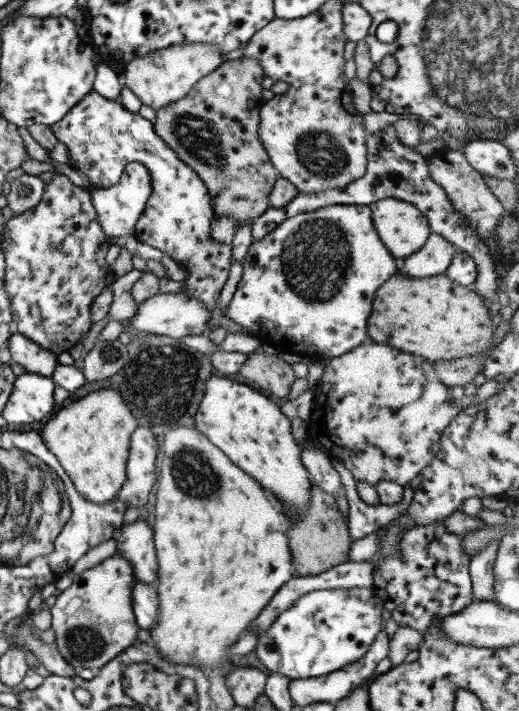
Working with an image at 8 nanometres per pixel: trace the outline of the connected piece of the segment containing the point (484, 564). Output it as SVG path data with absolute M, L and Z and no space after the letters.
M497 540L489 542L481 552L468 557L468 573L471 592L477 602L493 601L493 561L496 555Z

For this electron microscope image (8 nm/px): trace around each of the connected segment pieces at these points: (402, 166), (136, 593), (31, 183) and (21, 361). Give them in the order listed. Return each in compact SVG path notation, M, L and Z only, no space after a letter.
M391 125L371 134L366 134L366 158L367 164L364 174L361 175L361 178L349 182L347 186L329 188L329 190L323 190L323 192L315 194L301 194L297 191L295 198L283 208L275 209L270 206L268 210L265 210L263 214L250 222L252 241L261 240L275 226L281 225L281 222L297 214L304 214L327 205L370 205L372 202L384 198L394 198L415 205L421 214L425 215L430 233L441 236L453 245L458 252L465 252L471 257L475 261L477 272L476 282L471 288L483 299L488 299L487 302L495 298L494 291L497 289L495 279L497 279L497 276L488 249L484 242L476 236L473 228L466 226L462 216L452 210L453 206L451 206L447 194L429 176L425 158L411 147L401 144Z
M135 580L131 589L131 606L138 628L151 630L157 621L157 596L154 584Z
M23 173L10 183L9 193L5 195L7 208L12 215L22 214L39 202L44 188L38 176Z
M15 330L11 332L11 336L8 338L8 350L10 360L19 364L25 373L31 372L31 374L51 378L51 374L58 364L57 356L30 342L28 338Z

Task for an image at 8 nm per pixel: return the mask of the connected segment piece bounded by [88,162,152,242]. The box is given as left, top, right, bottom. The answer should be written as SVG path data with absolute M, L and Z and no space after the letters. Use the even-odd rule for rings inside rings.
M128 162L119 180L108 187L88 187L93 209L96 213L97 223L100 224L101 231L107 237L120 242L124 236L134 232L135 222L145 208L146 202L151 199L151 176L141 162Z

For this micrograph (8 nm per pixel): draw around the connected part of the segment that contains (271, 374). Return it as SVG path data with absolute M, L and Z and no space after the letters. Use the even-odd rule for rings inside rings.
M255 351L246 355L238 373L279 398L289 394L289 388L295 379L291 365L287 362L276 355L269 356L263 352L257 354Z

